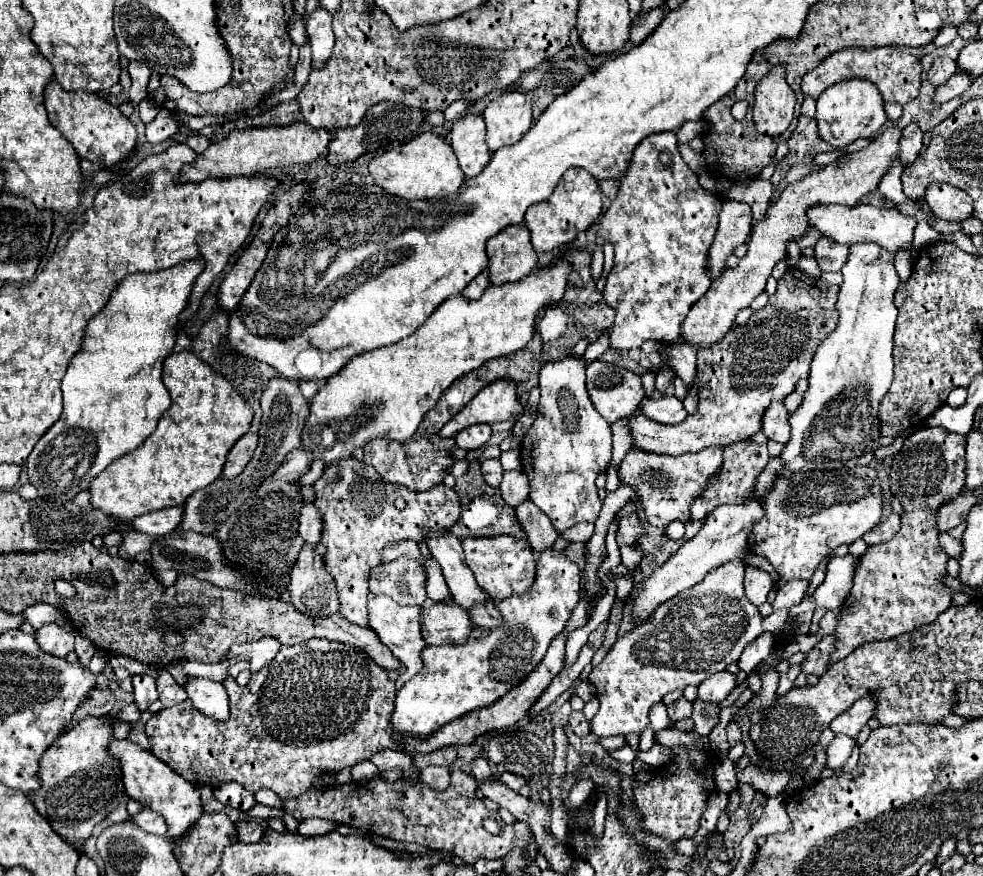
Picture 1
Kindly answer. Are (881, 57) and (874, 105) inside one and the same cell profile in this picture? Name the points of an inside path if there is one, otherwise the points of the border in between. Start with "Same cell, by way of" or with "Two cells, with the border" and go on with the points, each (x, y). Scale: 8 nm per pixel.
Two cells, with the border (817, 101), (820, 94), (831, 85), (849, 80), (850, 78), (860, 77), (870, 79), (876, 86), (879, 86), (878, 90), (882, 93), (885, 103)

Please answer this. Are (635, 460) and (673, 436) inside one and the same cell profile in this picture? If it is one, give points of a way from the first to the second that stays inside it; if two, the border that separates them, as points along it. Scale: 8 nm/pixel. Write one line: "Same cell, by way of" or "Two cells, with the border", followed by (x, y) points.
Two cells, with the border (631, 449), (642, 450), (643, 453), (654, 453), (671, 457), (700, 452), (700, 450), (710, 446), (721, 446), (723, 449)

